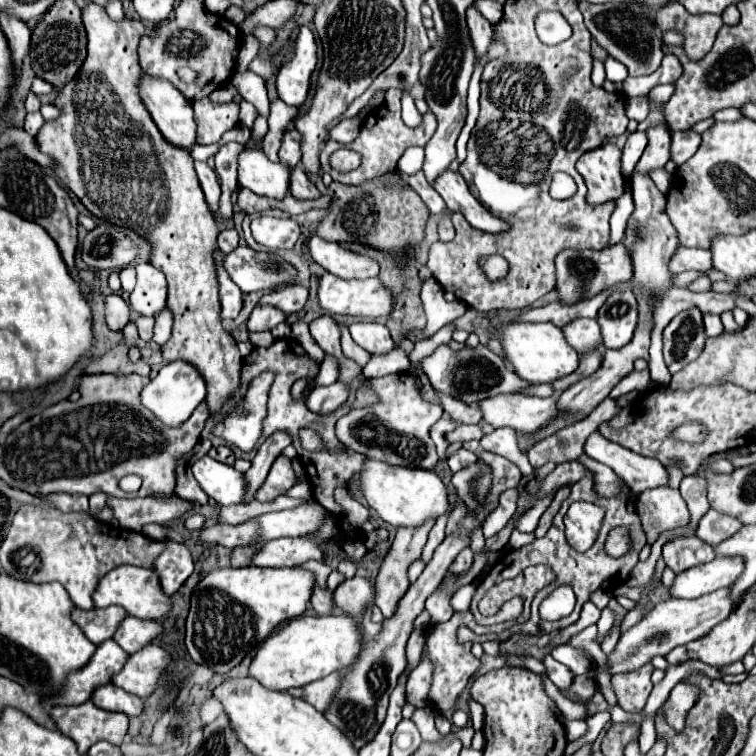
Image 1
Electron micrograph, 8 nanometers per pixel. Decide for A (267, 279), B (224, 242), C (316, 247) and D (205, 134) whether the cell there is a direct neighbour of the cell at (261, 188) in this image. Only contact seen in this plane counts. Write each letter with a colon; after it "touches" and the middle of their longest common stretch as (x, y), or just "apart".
A: apart
B: apart
C: apart
D: apart

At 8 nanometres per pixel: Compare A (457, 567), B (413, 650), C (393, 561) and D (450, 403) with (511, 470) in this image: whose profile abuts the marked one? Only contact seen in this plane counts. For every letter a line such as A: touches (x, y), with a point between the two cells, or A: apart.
A: touches (455, 558)
B: touches (404, 651)
C: touches (399, 602)
D: apart

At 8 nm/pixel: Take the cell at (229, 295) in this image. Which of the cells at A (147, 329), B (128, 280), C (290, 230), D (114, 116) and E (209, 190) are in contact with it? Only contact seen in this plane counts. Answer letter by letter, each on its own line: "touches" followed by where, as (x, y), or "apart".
A: apart
B: apart
C: apart
D: touches (218, 284)
E: apart

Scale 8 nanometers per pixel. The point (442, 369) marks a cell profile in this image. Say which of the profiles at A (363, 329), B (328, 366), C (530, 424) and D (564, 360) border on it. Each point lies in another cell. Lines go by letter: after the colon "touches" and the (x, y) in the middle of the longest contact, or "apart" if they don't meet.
A: apart
B: apart
C: touches (498, 393)
D: touches (515, 371)

